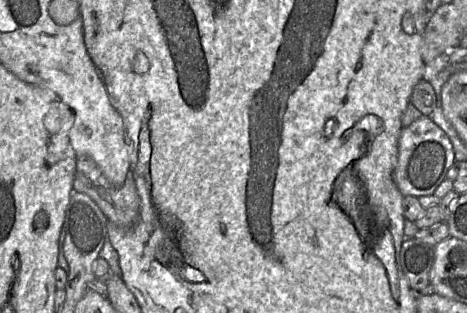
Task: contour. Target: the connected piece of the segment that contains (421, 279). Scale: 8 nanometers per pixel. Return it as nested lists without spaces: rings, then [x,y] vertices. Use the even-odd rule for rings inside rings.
[[[405,238],[400,250],[400,264],[412,289],[422,289],[430,284],[434,261],[434,246],[418,238]]]

